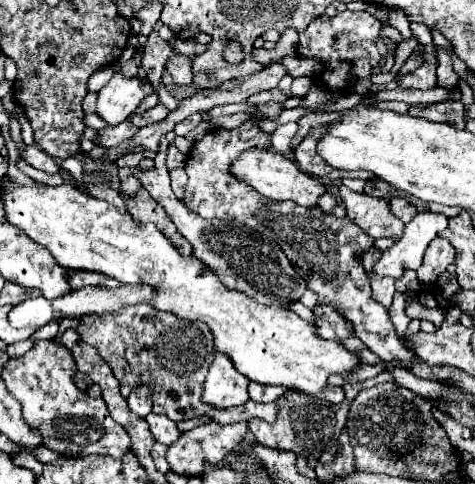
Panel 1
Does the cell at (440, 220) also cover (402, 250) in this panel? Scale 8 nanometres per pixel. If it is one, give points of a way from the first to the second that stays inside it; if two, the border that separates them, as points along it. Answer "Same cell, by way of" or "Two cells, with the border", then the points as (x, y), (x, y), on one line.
Same cell, by way of (419, 238)

